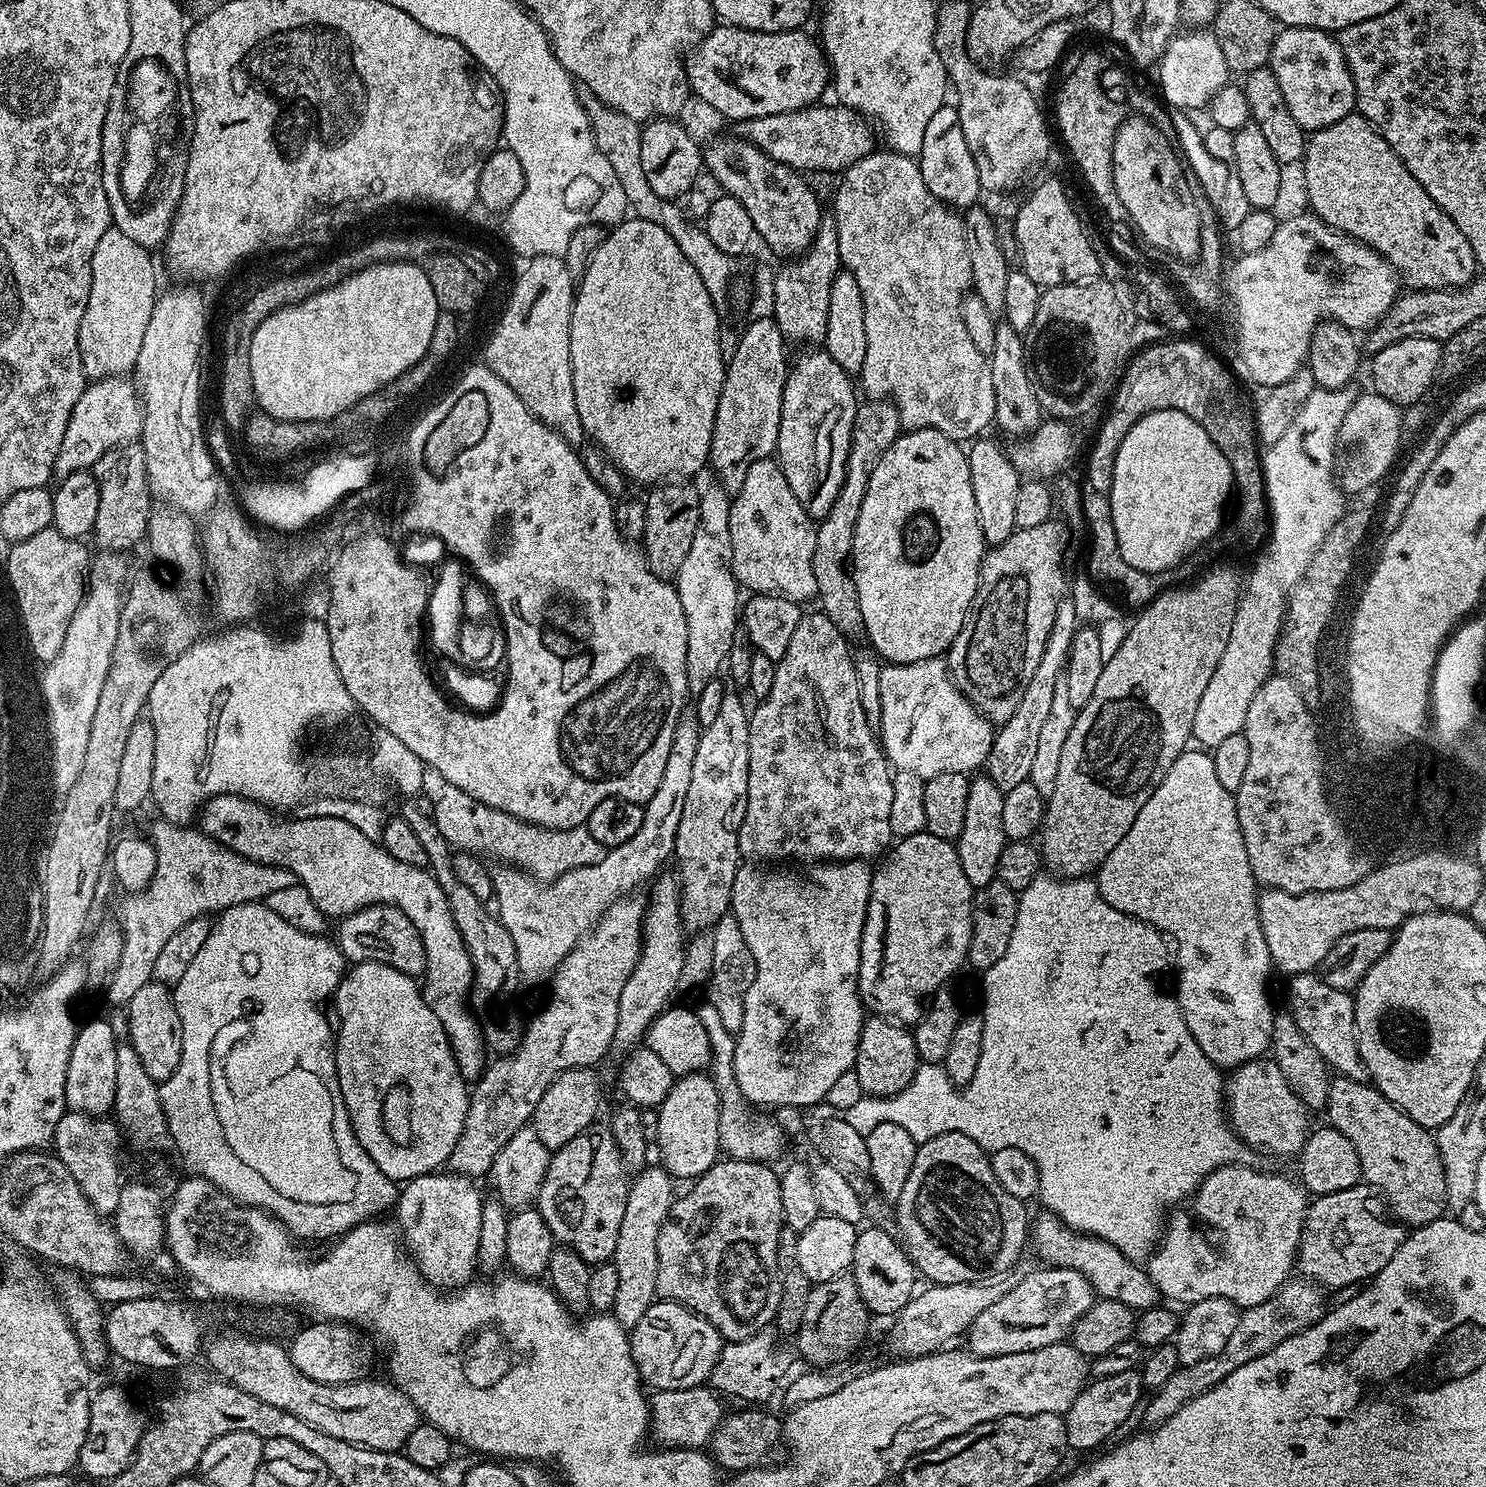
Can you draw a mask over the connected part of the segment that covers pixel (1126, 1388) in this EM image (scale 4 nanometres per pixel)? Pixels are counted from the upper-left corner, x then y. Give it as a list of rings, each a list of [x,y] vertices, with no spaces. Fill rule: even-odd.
[[[1136,1370],[1089,1379],[1082,1394],[1074,1398],[1074,1406],[1070,1406],[1070,1410],[1063,1415],[1068,1448],[1091,1453],[1107,1445],[1107,1440],[1131,1418],[1132,1411],[1140,1400],[1140,1392],[1142,1393],[1142,1381],[1139,1371]]]

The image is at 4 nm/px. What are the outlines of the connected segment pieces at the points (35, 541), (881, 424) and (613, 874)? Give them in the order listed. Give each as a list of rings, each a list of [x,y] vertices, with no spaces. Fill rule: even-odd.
[[[51,527],[9,547],[6,577],[19,608],[27,647],[37,661],[52,660],[66,642],[66,628],[82,602],[88,578],[90,555],[84,546],[84,540],[66,538]]]
[[[869,399],[864,403],[856,409],[842,490],[838,492],[834,506],[816,524],[814,546],[814,578],[818,582],[816,595],[819,607],[830,618],[830,622],[834,622],[834,626],[838,626],[838,630],[845,634],[859,633],[864,627],[862,610],[858,606],[858,590],[850,571],[854,526],[858,526],[862,498],[866,498],[866,486],[870,486],[870,474],[874,474],[874,466],[882,462],[882,454],[886,454],[886,450],[890,450],[902,434],[898,410],[891,400]]]
[[[681,719],[674,730],[674,742],[670,744],[670,758],[666,758],[666,771],[662,773],[662,782],[658,782],[654,798],[650,798],[647,804],[643,805],[642,827],[639,828],[638,834],[634,834],[634,838],[630,838],[630,842],[622,842],[622,846],[607,849],[602,862],[583,864],[580,868],[547,882],[541,882],[515,866],[500,866],[497,867],[500,869],[495,869],[494,904],[500,907],[498,919],[506,926],[510,938],[514,938],[520,974],[527,983],[528,980],[532,984],[540,984],[543,980],[544,983],[551,981],[560,963],[603,918],[605,910],[616,900],[635,893],[636,887],[644,879],[647,881],[661,871],[660,863],[675,850],[678,843],[678,822],[682,822],[682,805],[686,802],[690,787],[690,769],[694,766],[694,750],[700,741],[701,731],[702,728],[695,719]]]

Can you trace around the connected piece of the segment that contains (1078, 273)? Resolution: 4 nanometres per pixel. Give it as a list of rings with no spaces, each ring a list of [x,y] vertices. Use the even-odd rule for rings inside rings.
[[[1044,180],[1028,196],[1028,201],[1014,214],[1018,250],[1021,254],[1019,267],[1041,289],[1053,288],[1055,284],[1082,284],[1086,280],[1095,280],[1100,276],[1098,254],[1090,250],[1086,234],[1082,234],[1080,212],[1072,209],[1064,188],[1056,180]]]

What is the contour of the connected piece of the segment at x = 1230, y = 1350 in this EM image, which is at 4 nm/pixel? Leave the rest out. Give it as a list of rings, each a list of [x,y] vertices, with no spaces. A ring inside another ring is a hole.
[[[1289,1280],[1266,1302],[1243,1309],[1239,1316],[1238,1325],[1235,1326],[1226,1346],[1223,1347],[1219,1355],[1177,1368],[1174,1374],[1160,1388],[1155,1389],[1151,1395],[1153,1398],[1144,1412],[1150,1422],[1149,1425],[1155,1426],[1164,1423],[1166,1418],[1172,1417],[1186,1402],[1205,1392],[1206,1389],[1212,1388],[1227,1374],[1233,1373],[1246,1362],[1268,1353],[1276,1348],[1278,1342],[1308,1329],[1310,1325],[1316,1324],[1323,1318],[1326,1311],[1325,1289],[1311,1281],[1301,1281]]]

